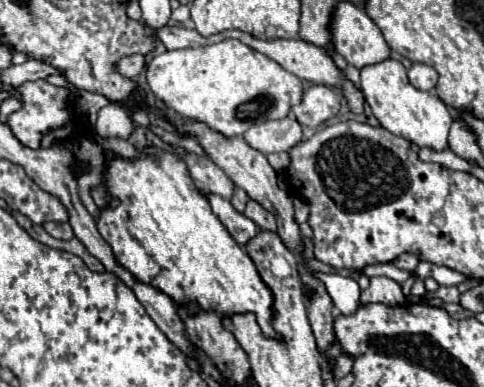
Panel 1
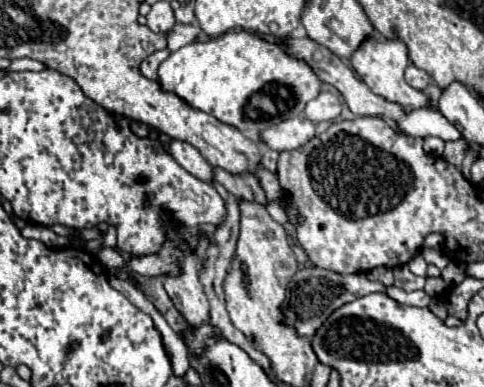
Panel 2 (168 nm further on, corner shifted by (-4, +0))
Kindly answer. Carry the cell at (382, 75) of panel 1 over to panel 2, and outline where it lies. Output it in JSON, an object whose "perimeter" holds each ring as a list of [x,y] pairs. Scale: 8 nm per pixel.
{"perimeter":[[[368,37],[362,41],[362,45],[352,53],[350,57],[354,71],[360,75],[360,79],[380,97],[390,99],[394,103],[402,103],[404,107],[424,107],[428,97],[418,91],[412,89],[406,81],[404,81],[404,69],[408,65],[408,51],[404,41],[400,39],[378,39],[378,37]]]}

